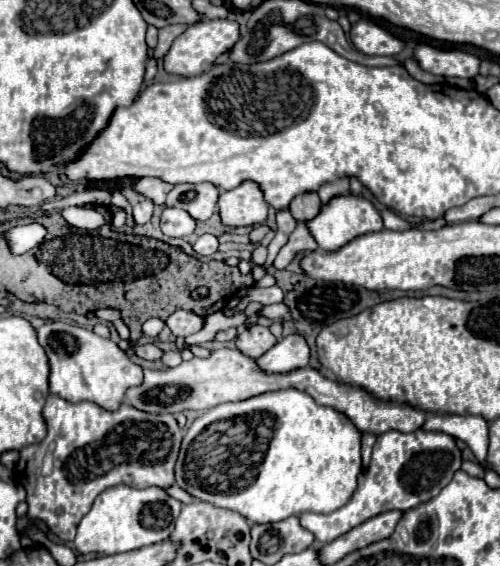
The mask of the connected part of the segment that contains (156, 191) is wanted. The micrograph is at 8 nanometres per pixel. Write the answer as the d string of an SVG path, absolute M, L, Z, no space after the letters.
M142 177L136 181L134 189L138 193L142 193L144 197L152 199L156 205L162 205L166 201L166 195L174 189L174 185L162 181L162 179L156 179L156 177Z

